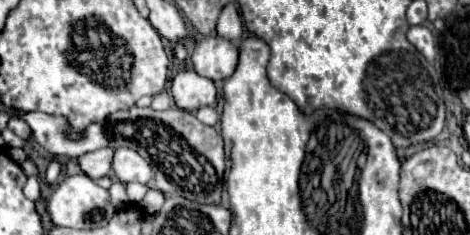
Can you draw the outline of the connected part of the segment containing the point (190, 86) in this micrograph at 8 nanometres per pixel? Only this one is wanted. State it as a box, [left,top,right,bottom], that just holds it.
[170,69,216,111]

